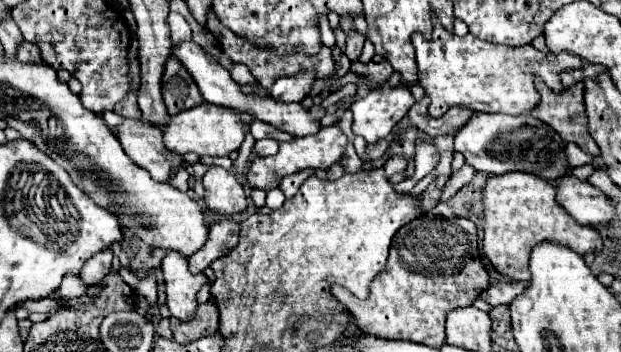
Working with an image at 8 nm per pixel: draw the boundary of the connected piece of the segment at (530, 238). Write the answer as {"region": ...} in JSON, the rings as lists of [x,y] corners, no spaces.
{"region":[[[505,173],[487,177],[487,185],[483,189],[483,209],[483,253],[491,265],[509,281],[529,283],[529,255],[537,243],[553,241],[581,255],[599,253],[603,247],[599,231],[595,227],[579,225],[561,205],[557,205],[555,187],[529,173]]]}

